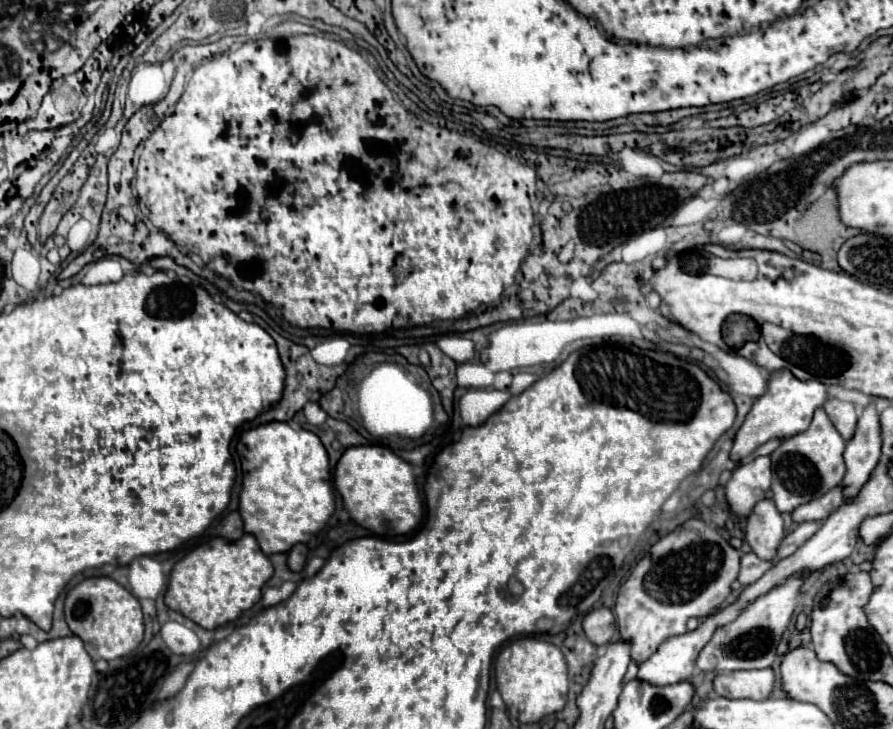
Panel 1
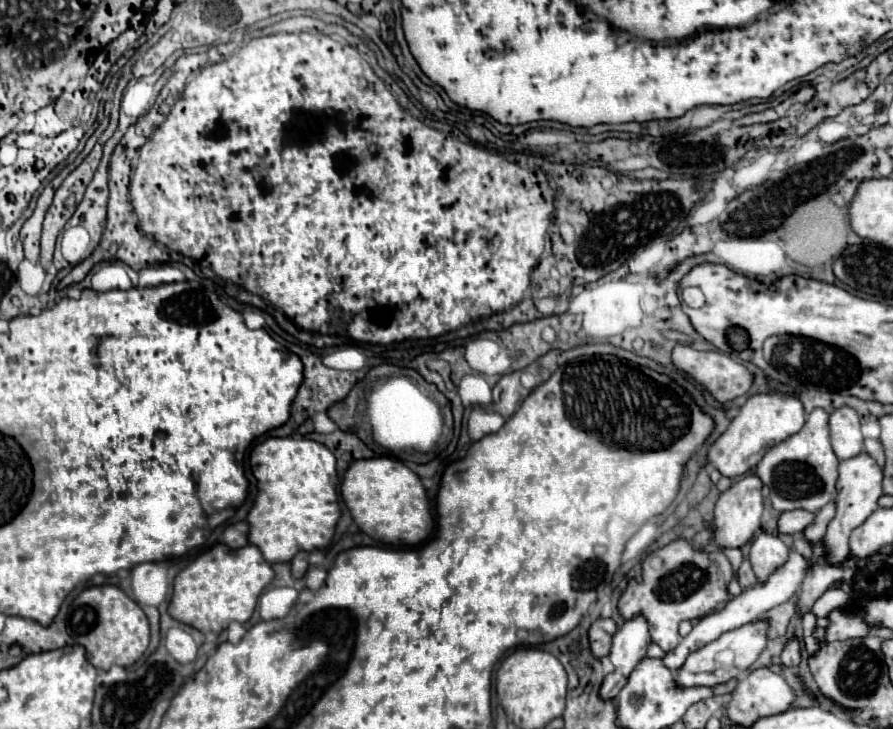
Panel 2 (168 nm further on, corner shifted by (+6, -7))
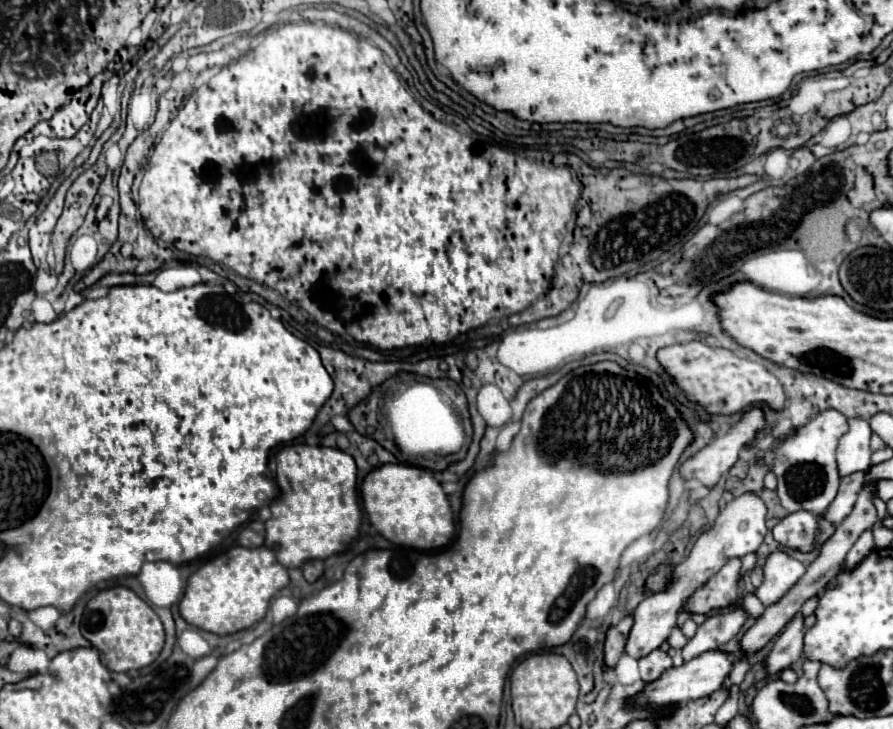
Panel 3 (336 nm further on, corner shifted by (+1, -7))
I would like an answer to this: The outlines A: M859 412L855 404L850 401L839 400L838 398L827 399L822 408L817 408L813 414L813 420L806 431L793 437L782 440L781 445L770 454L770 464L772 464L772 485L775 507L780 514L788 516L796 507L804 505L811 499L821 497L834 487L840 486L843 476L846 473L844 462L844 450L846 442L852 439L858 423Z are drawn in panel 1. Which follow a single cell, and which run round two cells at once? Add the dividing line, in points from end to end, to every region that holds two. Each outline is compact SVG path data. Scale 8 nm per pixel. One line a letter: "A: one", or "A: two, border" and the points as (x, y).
A: two, border (823, 407), (834, 428), (845, 442)

